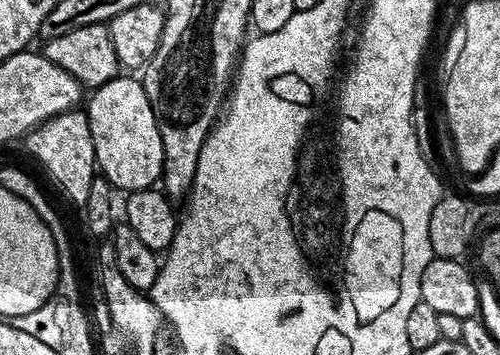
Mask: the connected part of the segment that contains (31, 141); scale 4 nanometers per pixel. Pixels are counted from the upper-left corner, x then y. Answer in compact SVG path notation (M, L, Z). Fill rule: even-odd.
M71 110L53 116L51 120L46 120L27 132L24 143L27 150L50 171L51 178L66 191L67 198L78 206L85 206L88 202L88 190L92 190L96 175L92 130L85 111Z

